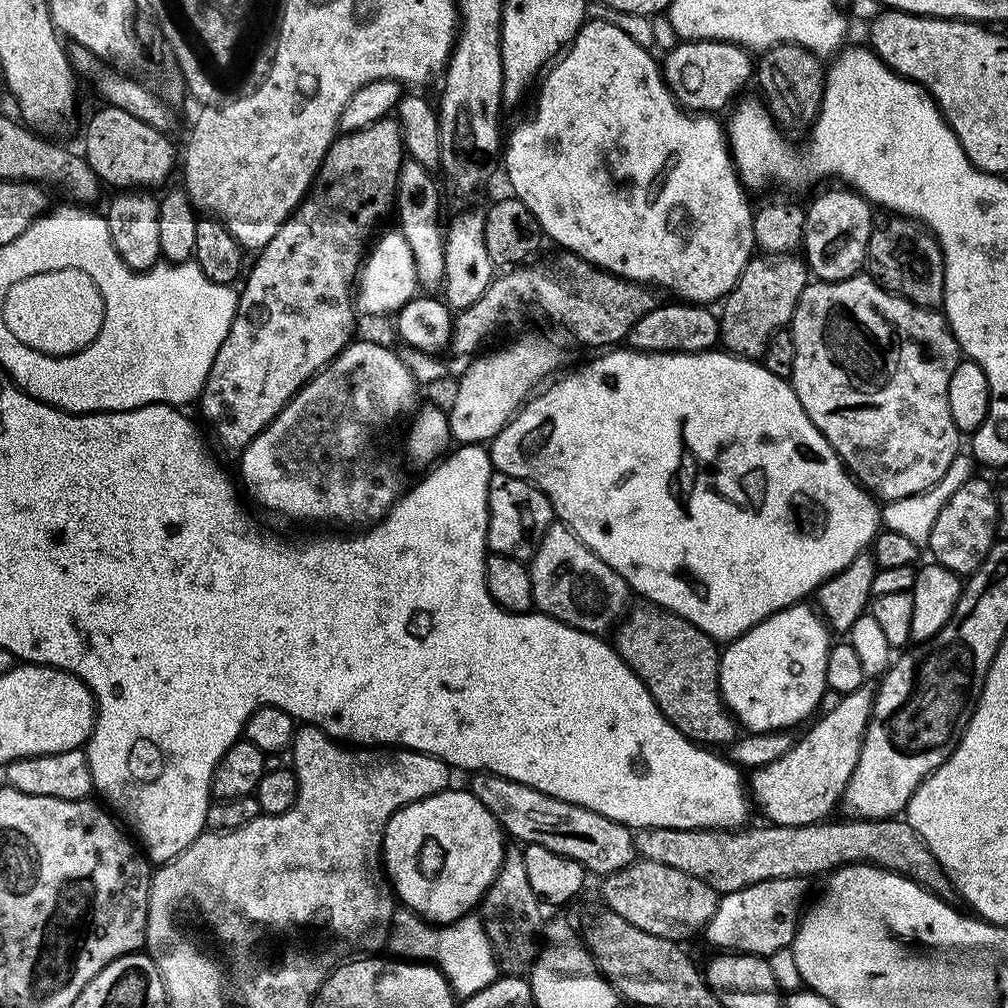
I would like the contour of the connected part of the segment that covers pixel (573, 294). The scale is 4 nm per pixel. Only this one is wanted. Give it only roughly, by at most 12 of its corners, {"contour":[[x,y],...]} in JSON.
{"contour":[[573,252],[501,271],[452,322],[450,352],[527,308],[604,350],[656,308],[649,285]]}

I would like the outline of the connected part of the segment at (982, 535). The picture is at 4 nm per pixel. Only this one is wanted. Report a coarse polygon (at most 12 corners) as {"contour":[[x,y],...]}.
{"contour":[[971,478],[942,506],[931,559],[971,576],[996,543],[991,479]]}

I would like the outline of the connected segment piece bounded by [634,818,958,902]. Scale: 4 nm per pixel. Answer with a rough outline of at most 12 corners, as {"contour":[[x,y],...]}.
{"contour":[[907,819],[638,828],[717,894],[873,864],[958,893]]}

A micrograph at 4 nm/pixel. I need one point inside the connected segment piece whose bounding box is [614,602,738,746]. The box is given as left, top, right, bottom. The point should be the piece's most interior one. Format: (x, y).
(679, 665)

